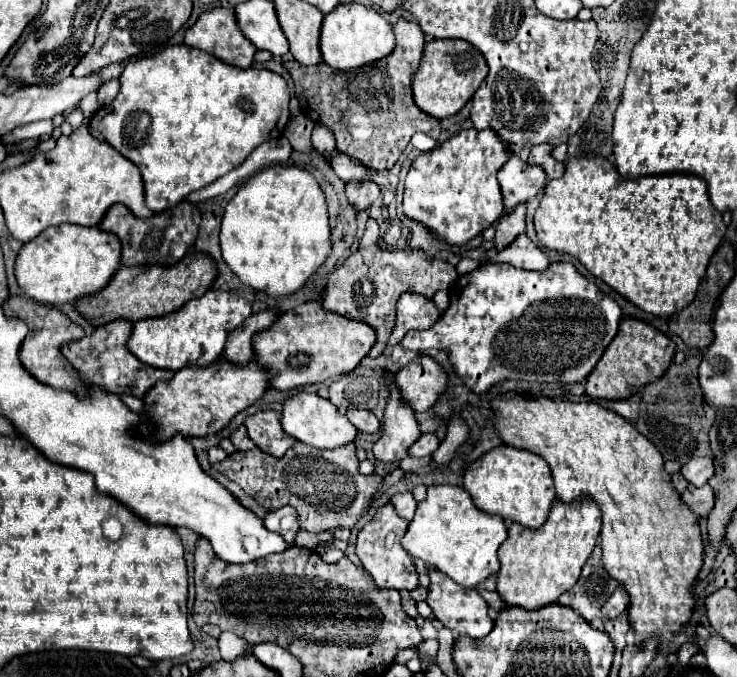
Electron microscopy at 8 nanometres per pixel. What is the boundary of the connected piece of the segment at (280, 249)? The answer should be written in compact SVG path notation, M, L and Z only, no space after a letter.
M274 165L264 171L258 171L246 181L246 185L240 187L240 191L228 203L222 217L220 247L222 259L244 285L256 291L264 291L268 297L274 299L296 293L318 271L318 267L328 259L332 251L328 209L320 185L310 173L298 167Z

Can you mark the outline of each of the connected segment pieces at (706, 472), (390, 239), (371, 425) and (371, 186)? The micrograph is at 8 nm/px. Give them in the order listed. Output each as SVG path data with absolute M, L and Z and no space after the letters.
M696 457L690 459L686 465L682 465L682 475L696 487L702 487L708 483L708 479L714 475L714 463L710 457Z
M390 223L386 235L382 237L382 243L388 247L388 245L394 245L398 239L402 237L402 231L400 231L400 225L398 223Z
M350 407L346 417L354 423L354 427L358 427L362 433L376 433L380 429L380 421L376 419L376 415L372 411L366 409L358 409L358 407Z
M348 181L346 199L356 211L368 209L380 195L380 187L372 181Z

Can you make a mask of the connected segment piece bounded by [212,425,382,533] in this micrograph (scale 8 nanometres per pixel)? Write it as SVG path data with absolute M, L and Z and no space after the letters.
M244 425L232 431L230 441L238 451L228 455L222 463L214 463L212 467L226 475L230 481L238 483L248 495L258 501L258 505L268 511L280 509L284 505L294 507L298 513L300 527L312 533L324 533L336 527L352 529L356 521L370 509L372 495L382 483L382 477L376 473L358 473L354 445L326 451L304 443L294 443L294 447L284 457L274 459L272 455L266 455L264 451L254 447Z

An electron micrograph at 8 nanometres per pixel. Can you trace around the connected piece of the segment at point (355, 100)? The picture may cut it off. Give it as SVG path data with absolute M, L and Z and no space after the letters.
M400 17L394 25L394 37L396 37L396 47L388 57L384 57L376 63L364 65L360 69L334 73L326 65L318 65L318 87L302 87L300 97L298 97L302 113L306 117L310 117L312 121L326 125L334 133L336 149L340 153L346 153L352 159L362 161L368 169L374 169L374 171L392 169L394 163L398 161L398 157L402 155L402 151L406 149L406 145L410 143L410 137L416 131L428 133L434 139L438 139L438 135L440 135L440 121L426 115L424 111L420 111L416 107L416 103L412 99L412 91L410 91L412 77L418 71L418 63L420 63L422 51L424 51L424 33L418 27L418 23L406 21Z

